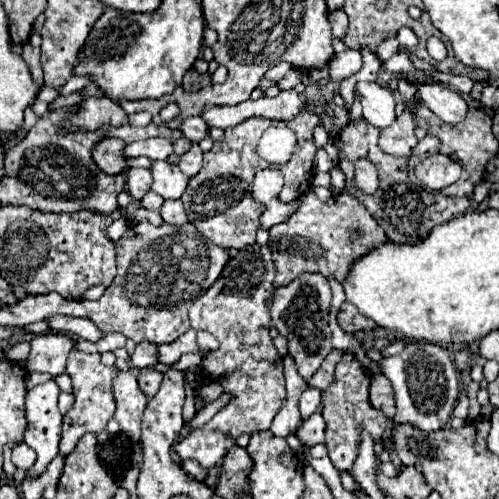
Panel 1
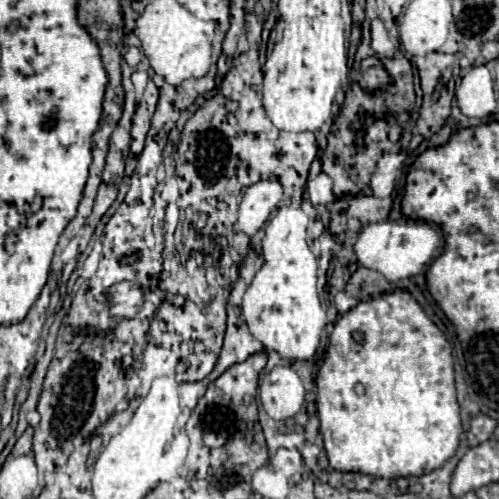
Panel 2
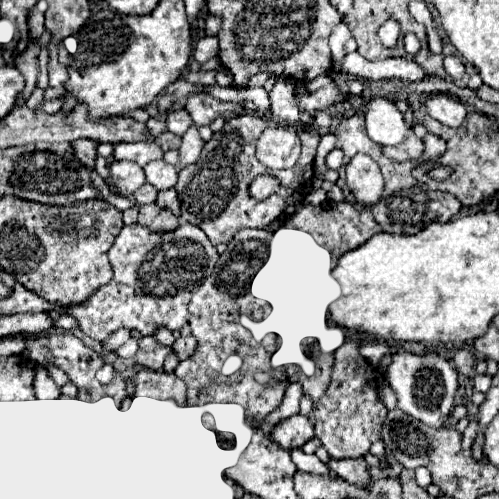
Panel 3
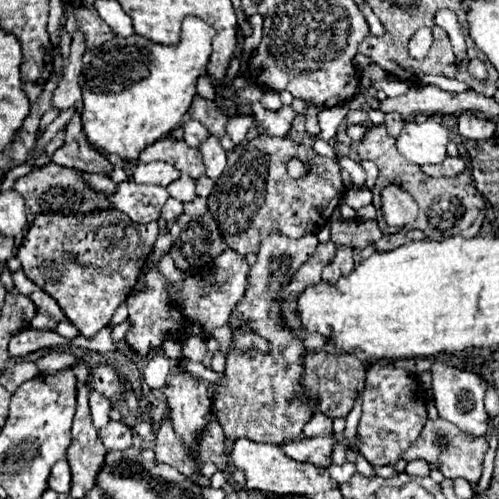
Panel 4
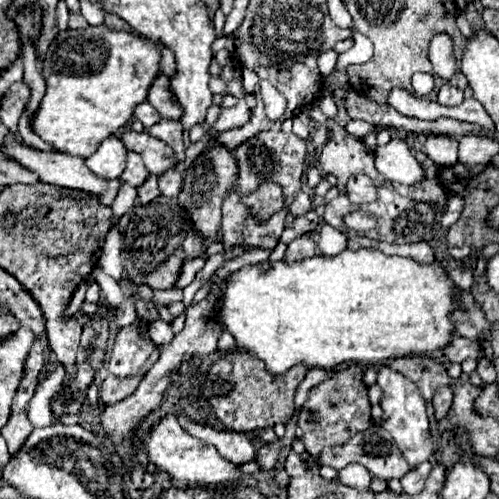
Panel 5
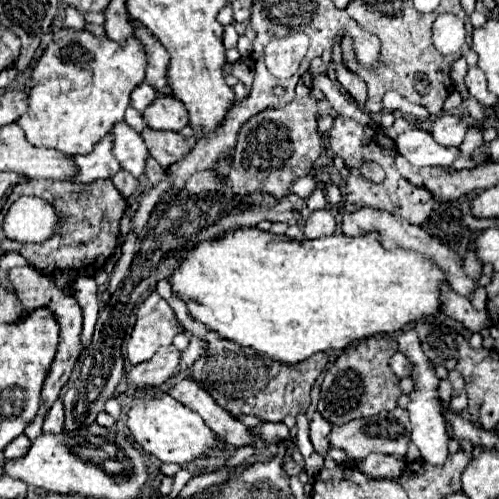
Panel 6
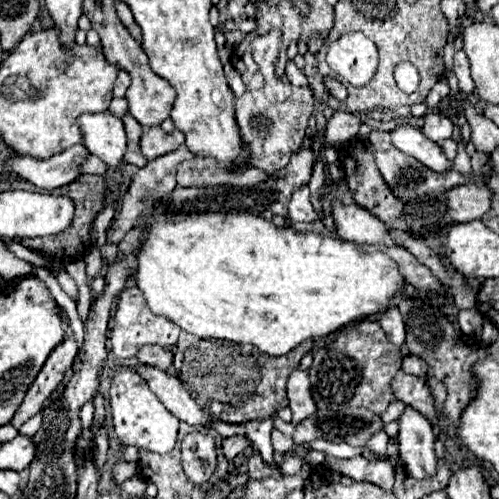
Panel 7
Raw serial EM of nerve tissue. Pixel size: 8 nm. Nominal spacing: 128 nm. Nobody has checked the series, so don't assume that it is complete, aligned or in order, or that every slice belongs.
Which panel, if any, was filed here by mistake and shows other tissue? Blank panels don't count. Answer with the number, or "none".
2

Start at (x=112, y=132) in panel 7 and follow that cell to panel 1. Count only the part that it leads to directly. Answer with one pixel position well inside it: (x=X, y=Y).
(x=169, y=182)

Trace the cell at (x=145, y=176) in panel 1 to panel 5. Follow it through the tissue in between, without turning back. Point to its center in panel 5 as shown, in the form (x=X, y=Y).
(x=68, y=171)

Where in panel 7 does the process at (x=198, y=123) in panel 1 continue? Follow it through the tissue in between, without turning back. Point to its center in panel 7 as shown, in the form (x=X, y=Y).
(x=121, y=86)

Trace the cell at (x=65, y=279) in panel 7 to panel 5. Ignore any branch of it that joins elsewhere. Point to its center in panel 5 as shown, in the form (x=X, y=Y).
(x=41, y=410)

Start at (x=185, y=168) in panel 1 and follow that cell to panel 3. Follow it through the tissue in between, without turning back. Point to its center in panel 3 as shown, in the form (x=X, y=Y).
(x=190, y=152)

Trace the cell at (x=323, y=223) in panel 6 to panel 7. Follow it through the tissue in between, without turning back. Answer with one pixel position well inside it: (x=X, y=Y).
(x=301, y=210)

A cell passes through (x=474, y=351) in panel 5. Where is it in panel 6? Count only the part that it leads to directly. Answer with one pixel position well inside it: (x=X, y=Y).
(x=460, y=308)

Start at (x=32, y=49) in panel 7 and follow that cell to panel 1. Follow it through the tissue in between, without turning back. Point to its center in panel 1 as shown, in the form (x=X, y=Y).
(x=131, y=56)

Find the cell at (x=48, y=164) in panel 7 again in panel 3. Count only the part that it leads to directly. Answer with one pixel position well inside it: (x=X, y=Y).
(x=141, y=152)

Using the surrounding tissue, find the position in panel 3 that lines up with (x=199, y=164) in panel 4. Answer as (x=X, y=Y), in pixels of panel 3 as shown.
(x=170, y=146)

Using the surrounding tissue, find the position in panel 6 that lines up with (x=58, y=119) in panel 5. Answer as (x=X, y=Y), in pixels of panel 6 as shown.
(x=64, y=115)

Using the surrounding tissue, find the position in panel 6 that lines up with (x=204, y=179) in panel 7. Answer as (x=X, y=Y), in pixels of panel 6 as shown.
(x=218, y=186)

